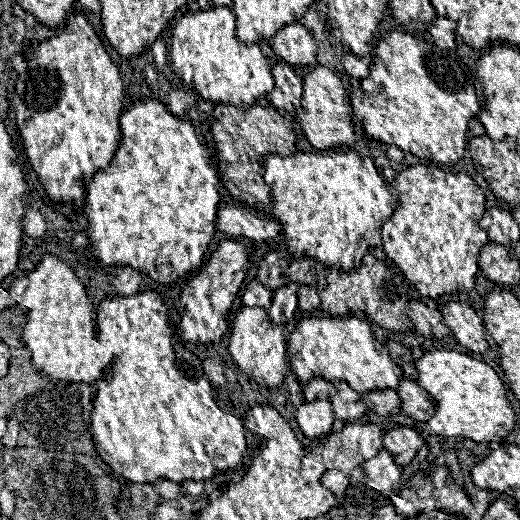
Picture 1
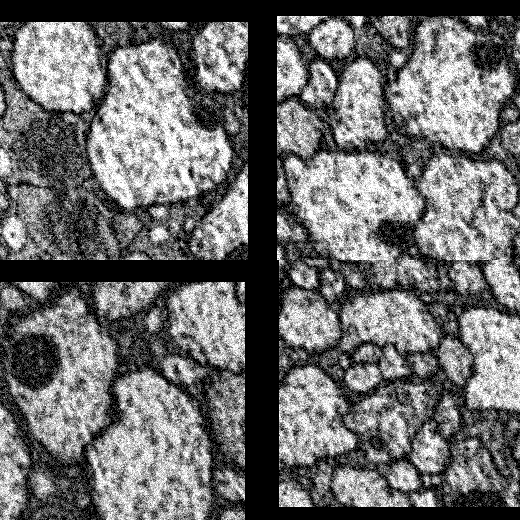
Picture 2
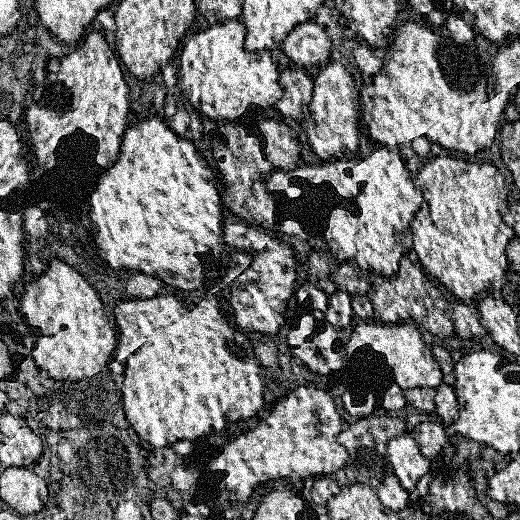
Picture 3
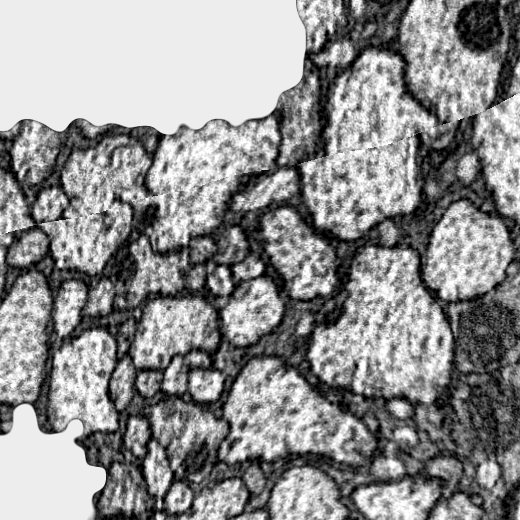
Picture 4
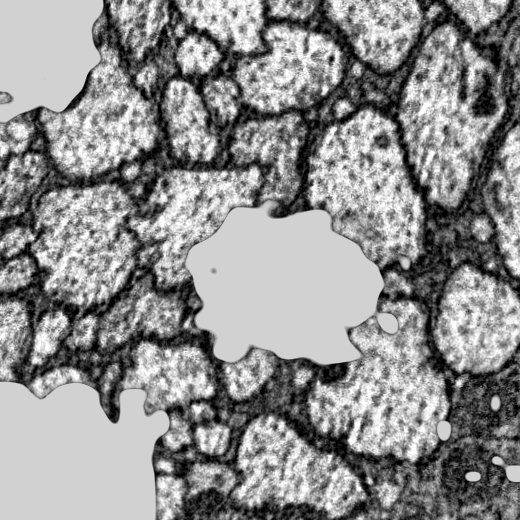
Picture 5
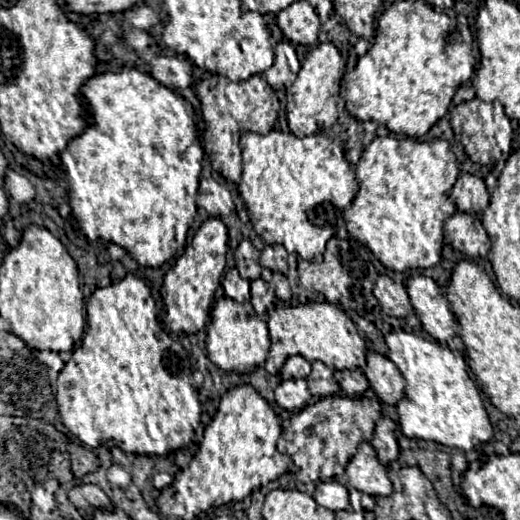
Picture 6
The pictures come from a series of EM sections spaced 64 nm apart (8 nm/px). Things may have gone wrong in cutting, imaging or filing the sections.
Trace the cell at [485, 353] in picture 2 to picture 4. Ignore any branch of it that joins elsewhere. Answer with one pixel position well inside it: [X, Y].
[79, 399]

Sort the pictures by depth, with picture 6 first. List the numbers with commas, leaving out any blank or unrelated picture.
6, 2, 4, 1, 3, 5

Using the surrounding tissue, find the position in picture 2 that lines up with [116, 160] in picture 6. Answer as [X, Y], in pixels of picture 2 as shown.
[134, 453]

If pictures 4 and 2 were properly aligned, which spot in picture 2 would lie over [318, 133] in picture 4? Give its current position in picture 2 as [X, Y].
[217, 442]

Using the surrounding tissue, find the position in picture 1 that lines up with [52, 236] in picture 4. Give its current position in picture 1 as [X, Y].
[472, 253]

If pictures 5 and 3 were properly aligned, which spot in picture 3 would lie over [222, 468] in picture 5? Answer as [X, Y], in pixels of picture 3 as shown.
[353, 428]

